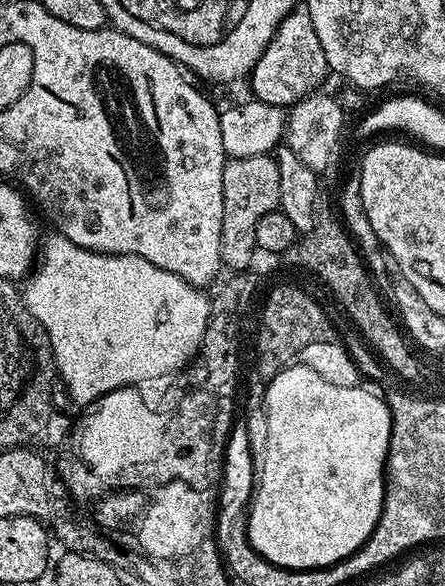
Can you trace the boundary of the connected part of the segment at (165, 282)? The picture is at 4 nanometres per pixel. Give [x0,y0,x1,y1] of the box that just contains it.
[24,232,211,408]

